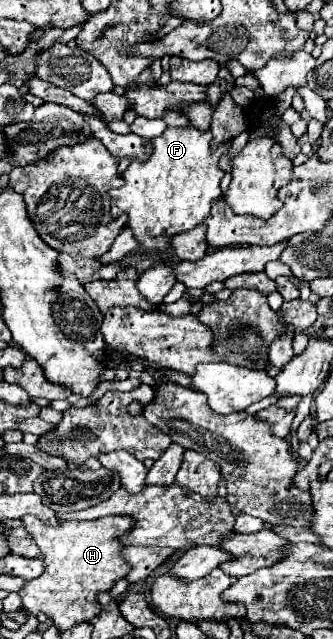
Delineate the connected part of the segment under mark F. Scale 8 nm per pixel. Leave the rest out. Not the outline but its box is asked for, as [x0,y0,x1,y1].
[112,125,232,251]

